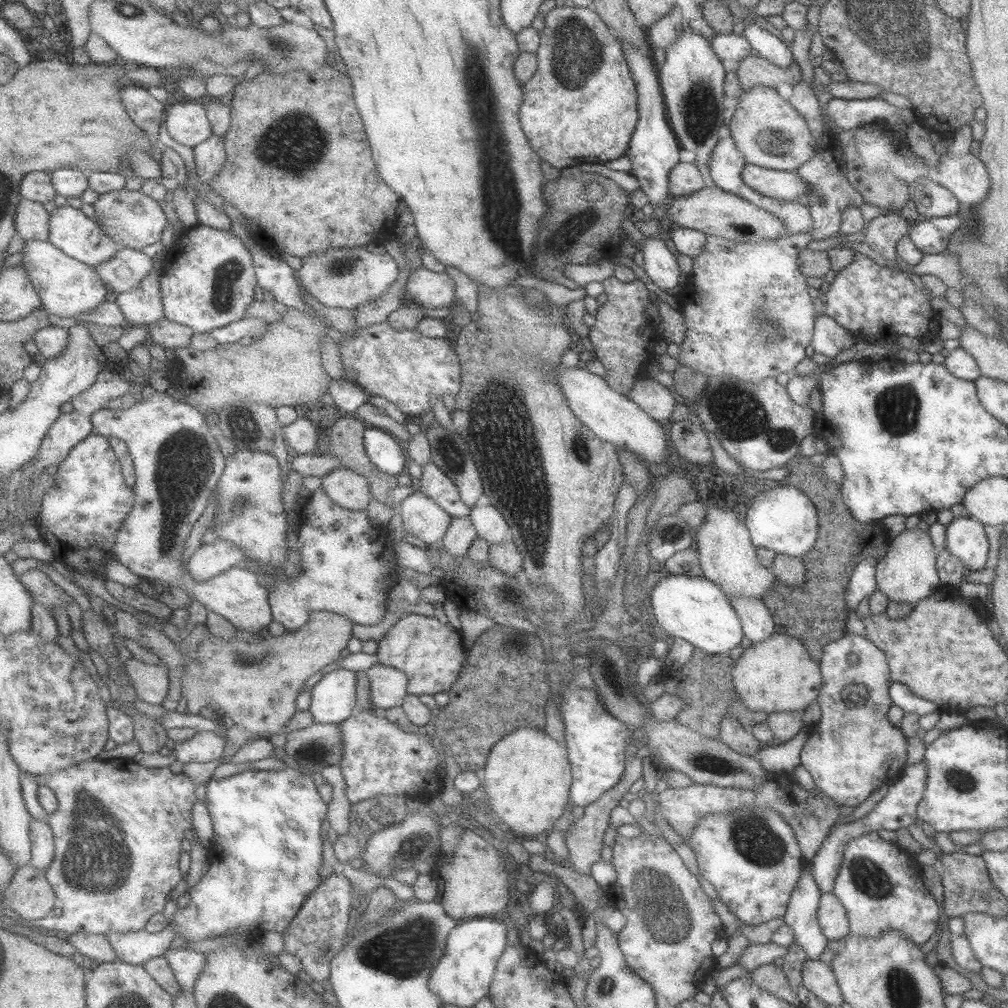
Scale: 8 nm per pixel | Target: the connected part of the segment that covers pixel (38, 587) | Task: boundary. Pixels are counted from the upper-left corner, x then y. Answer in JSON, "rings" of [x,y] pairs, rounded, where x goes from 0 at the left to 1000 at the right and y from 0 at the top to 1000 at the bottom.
{"rings":[[[34,564],[21,572],[22,577],[29,582],[36,595],[44,598],[50,605],[54,601],[65,601],[66,595],[72,595],[71,591],[54,578],[54,575],[42,567],[41,564]]]}

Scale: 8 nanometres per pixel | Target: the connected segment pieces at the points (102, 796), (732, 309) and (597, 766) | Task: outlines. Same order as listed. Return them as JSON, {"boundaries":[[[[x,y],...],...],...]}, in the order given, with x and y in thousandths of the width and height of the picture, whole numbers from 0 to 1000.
{"boundaries":[[[[115,750],[113,753],[102,754],[92,753],[84,755],[76,760],[60,764],[54,769],[47,770],[46,778],[50,779],[61,793],[61,803],[51,809],[50,817],[55,823],[57,833],[57,848],[55,854],[47,861],[50,877],[57,885],[60,901],[63,901],[63,911],[69,913],[69,921],[65,921],[69,928],[76,925],[88,925],[91,927],[111,927],[112,925],[137,925],[143,923],[147,919],[147,915],[151,913],[151,909],[159,907],[165,903],[167,895],[169,895],[169,887],[177,881],[177,877],[181,877],[184,872],[183,865],[179,861],[179,853],[183,847],[183,833],[185,833],[185,825],[192,821],[192,800],[196,796],[196,780],[193,774],[185,767],[173,766],[169,760],[163,762],[145,762],[141,758]]],[[[804,231],[780,233],[767,239],[756,237],[749,241],[700,233],[697,249],[687,255],[687,270],[674,287],[665,290],[674,301],[673,308],[681,323],[672,352],[674,361],[702,374],[723,373],[730,379],[750,381],[774,371],[786,372],[792,360],[801,354],[800,343],[805,342],[812,314],[802,276],[794,271],[791,261],[794,250],[807,238]]],[[[569,682],[565,683],[560,688],[560,696],[555,698],[556,706],[562,717],[562,732],[563,741],[565,748],[565,753],[569,758],[569,778],[566,784],[568,796],[581,802],[593,794],[601,785],[609,782],[612,776],[616,774],[621,764],[621,734],[624,732],[625,725],[621,717],[616,713],[609,712],[608,709],[602,707],[593,696],[593,688],[588,686],[583,686],[581,683]]]]}

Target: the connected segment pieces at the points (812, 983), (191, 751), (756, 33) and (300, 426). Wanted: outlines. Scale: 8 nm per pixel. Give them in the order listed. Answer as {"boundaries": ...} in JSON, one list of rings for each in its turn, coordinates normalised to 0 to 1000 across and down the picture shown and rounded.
{"boundaries":[[[[802,951],[797,958],[798,978],[823,998],[835,996],[836,986],[822,955]]],[[[198,725],[188,734],[171,738],[174,750],[183,758],[206,757],[224,751],[225,734],[216,725]]],[[[738,24],[737,36],[748,50],[752,50],[754,57],[762,59],[770,65],[780,67],[789,62],[785,45],[780,45],[772,36],[754,28],[751,24]]],[[[299,413],[295,419],[284,423],[285,438],[296,450],[313,451],[317,442],[317,430],[319,426],[310,417]]]]}

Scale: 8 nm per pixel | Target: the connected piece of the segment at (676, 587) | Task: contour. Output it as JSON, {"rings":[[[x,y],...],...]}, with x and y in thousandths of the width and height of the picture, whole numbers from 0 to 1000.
{"rings":[[[662,571],[643,583],[649,613],[667,633],[679,633],[701,649],[722,649],[739,632],[736,618],[719,587],[700,572]]]}

